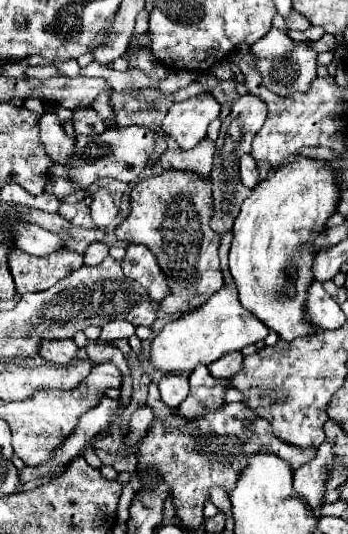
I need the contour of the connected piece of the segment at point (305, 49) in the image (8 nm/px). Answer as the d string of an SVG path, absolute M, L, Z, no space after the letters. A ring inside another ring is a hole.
M295 42L295 52L281 60L257 58L257 70L261 72L263 84L277 96L291 96L293 92L307 92L311 82L317 78L317 52L309 48L309 42Z

